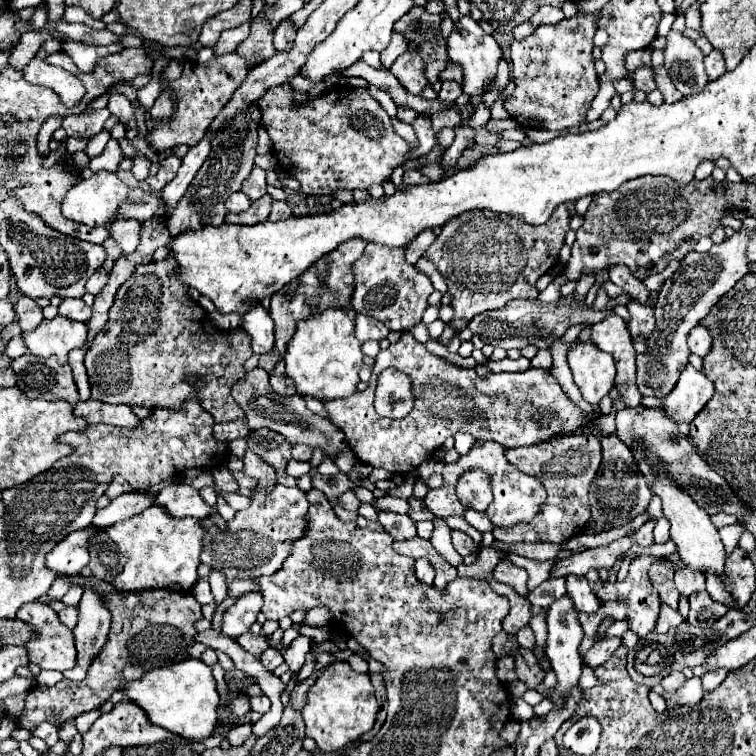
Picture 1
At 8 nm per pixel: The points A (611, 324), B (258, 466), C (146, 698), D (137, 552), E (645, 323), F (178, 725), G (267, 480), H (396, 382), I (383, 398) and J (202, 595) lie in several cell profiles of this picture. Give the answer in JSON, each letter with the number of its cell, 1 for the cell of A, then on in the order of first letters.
{"A":1,"B":2,"C":3,"D":4,"E":5,"F":3,"G":2,"H":6,"I":6,"J":7}

